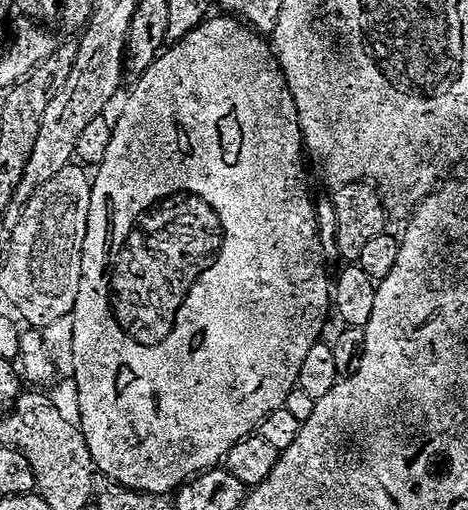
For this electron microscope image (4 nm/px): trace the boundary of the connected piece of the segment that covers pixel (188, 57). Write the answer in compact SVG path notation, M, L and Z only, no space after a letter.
M209 16L207 19L195 25L193 29L182 39L171 42L158 56L150 67L135 78L132 90L128 93L128 105L120 109L120 122L117 120L112 126L112 138L106 147L106 159L102 159L100 165L95 166L92 177L92 190L90 191L90 211L88 212L88 226L86 227L86 239L82 243L82 275L78 283L78 299L74 303L71 315L74 319L74 343L72 344L72 371L71 380L76 380L76 409L80 412L78 424L82 435L86 439L86 447L92 456L92 464L99 472L105 473L111 481L122 483L131 489L137 489L143 493L171 494L180 488L189 477L203 473L205 469L219 466L224 456L243 437L249 436L259 426L260 421L270 411L281 408L290 395L290 391L297 388L298 367L302 367L302 359L306 351L321 336L320 328L324 325L328 313L330 317L330 273L324 270L324 256L326 250L322 244L322 232L316 226L316 209L312 206L312 197L308 194L308 185L304 182L304 157L306 150L304 139L300 135L298 123L298 111L294 107L294 99L288 90L288 84L284 78L284 72L280 70L280 62L276 60L269 42L261 34L253 31L247 24L241 23L235 16L224 17Z

